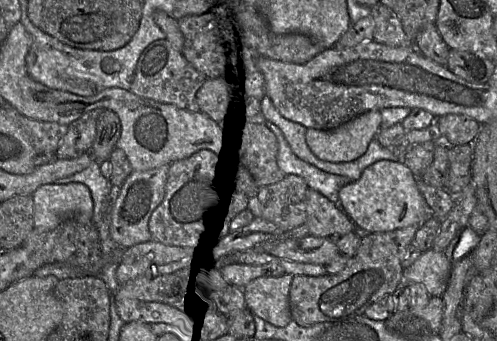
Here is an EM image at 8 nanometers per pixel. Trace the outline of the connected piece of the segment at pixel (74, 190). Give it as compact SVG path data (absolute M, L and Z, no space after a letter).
M82 183L46 184L33 193L33 199L34 226L39 230L54 230L69 218L92 222L93 199Z

